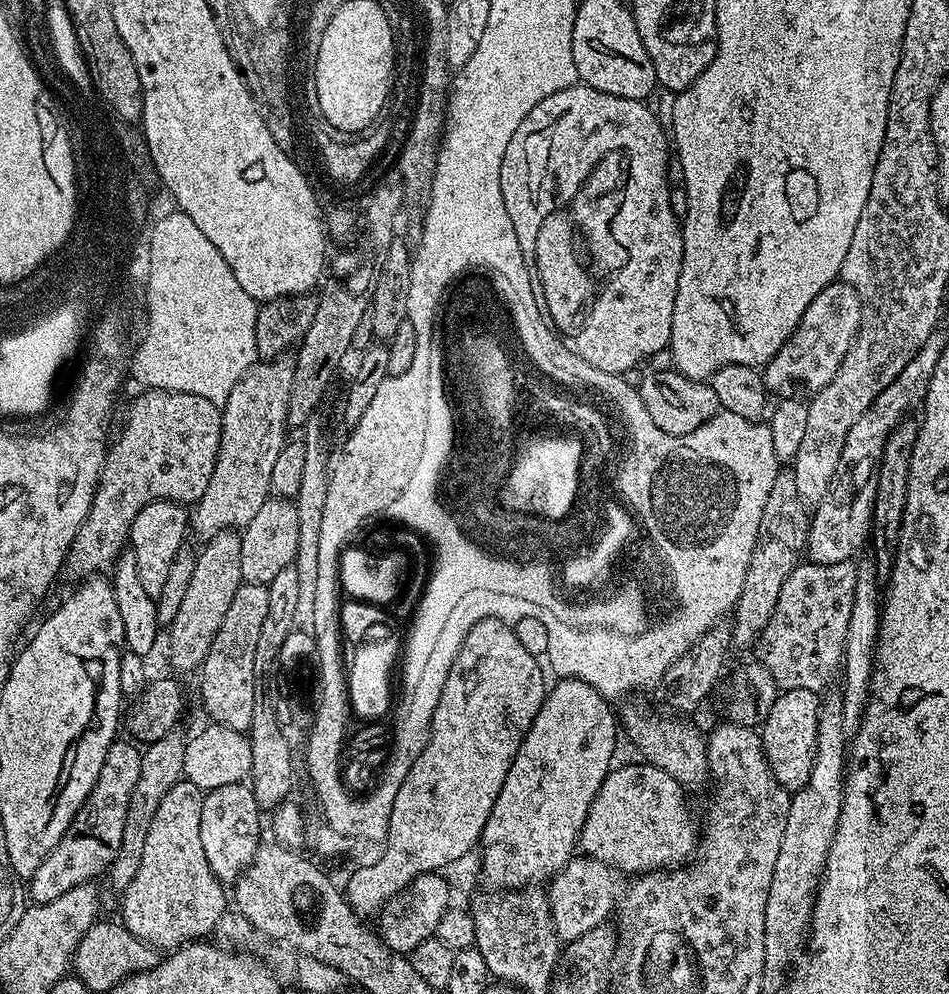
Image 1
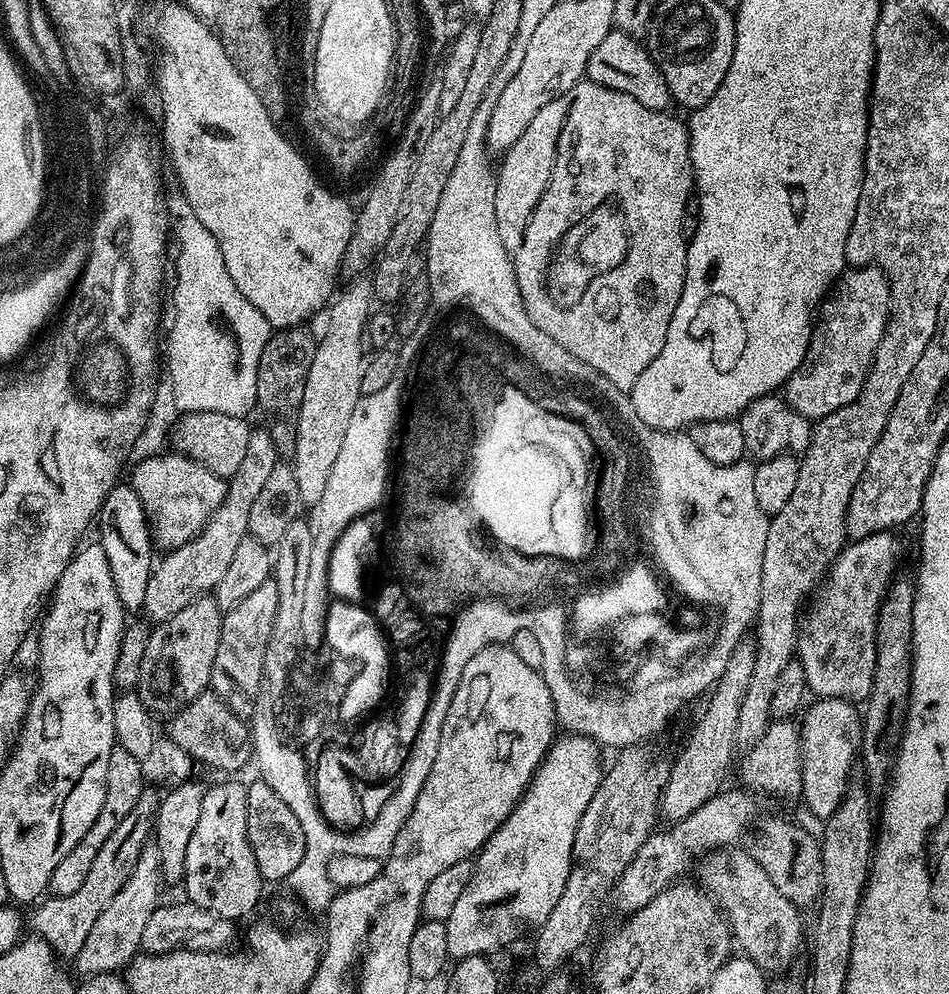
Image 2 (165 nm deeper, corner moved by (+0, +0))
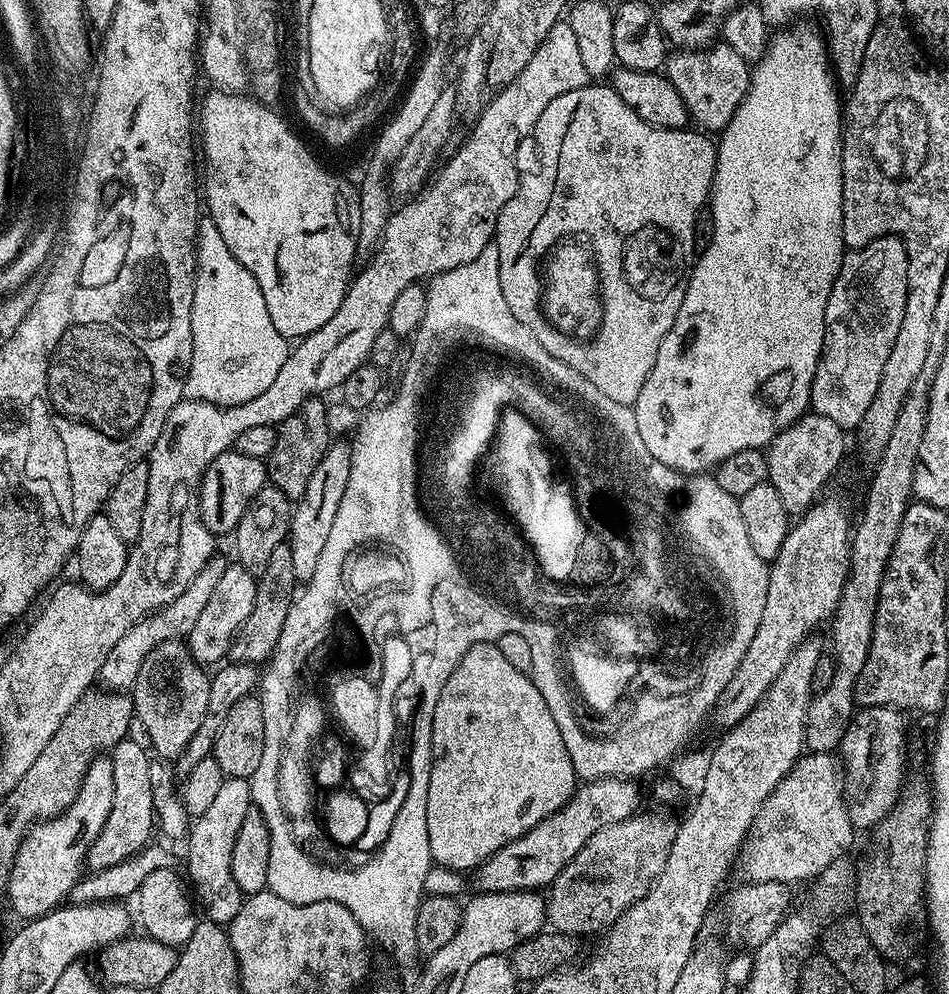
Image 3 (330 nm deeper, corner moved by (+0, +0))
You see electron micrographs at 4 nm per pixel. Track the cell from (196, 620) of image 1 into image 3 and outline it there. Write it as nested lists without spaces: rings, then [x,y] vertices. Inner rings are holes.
[[[183,639],[167,640],[154,646],[154,650],[146,654],[146,662],[142,662],[142,670],[138,670],[138,678],[130,695],[134,716],[140,719],[145,727],[147,743],[151,751],[159,759],[172,762],[182,754],[182,750],[186,750],[186,742],[194,738],[194,730],[198,730],[198,725],[202,723],[202,718],[210,706],[210,676],[192,656],[191,650]]]

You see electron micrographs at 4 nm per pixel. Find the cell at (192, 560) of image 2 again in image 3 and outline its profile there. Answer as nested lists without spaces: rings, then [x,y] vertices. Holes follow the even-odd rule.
[[[223,554],[212,556],[210,562],[206,562],[206,566],[202,566],[202,570],[196,575],[194,582],[190,582],[190,586],[186,586],[186,590],[182,590],[182,594],[178,594],[178,598],[174,598],[174,602],[165,604],[157,612],[153,612],[145,620],[139,620],[133,628],[126,630],[126,634],[122,634],[119,642],[114,642],[114,650],[110,650],[110,654],[106,654],[106,662],[102,662],[102,670],[98,677],[99,683],[108,690],[131,689],[138,678],[138,670],[142,670],[142,662],[146,662],[146,654],[150,654],[150,650],[154,650],[154,646],[167,640],[187,637],[188,632],[194,630],[194,622],[198,622],[202,610],[206,607],[207,599],[210,598],[210,594],[214,594],[214,586],[218,586],[218,581],[222,578],[224,571],[228,569],[229,563],[229,557],[226,558]]]

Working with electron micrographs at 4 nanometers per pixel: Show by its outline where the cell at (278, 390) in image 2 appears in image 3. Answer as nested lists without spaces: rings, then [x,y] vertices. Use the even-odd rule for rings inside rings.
[[[320,398],[306,401],[293,416],[275,425],[274,450],[270,450],[266,457],[268,478],[271,487],[282,490],[282,494],[286,494],[286,498],[293,502],[299,500],[302,494],[306,494],[306,482],[310,482],[314,470],[318,470],[318,462],[322,462],[330,443],[328,412],[322,401]]]

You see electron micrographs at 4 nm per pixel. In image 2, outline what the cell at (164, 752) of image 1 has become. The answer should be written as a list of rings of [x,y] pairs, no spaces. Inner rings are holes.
[[[149,838],[142,850],[142,858],[138,858],[138,866],[134,866],[134,874],[126,878],[126,886],[110,898],[110,906],[98,914],[98,922],[94,922],[94,930],[90,930],[86,942],[82,942],[82,950],[74,957],[76,968],[85,977],[119,973],[133,956],[141,951],[142,934],[145,933],[146,922],[154,914],[161,903],[160,884],[164,880],[162,870],[162,854],[158,854],[155,839]]]

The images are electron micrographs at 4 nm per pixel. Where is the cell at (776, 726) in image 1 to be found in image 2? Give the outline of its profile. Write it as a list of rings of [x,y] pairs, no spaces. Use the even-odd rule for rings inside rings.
[[[816,698],[807,705],[800,725],[800,757],[802,758],[802,800],[820,822],[830,818],[838,810],[838,802],[846,794],[852,763],[857,763],[860,739],[864,733],[862,712],[849,700]]]

